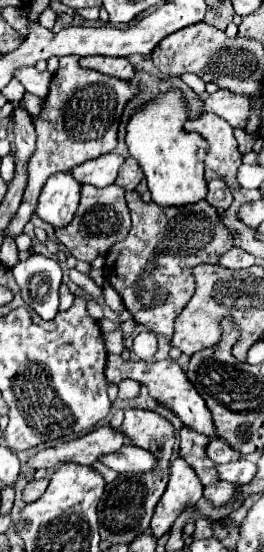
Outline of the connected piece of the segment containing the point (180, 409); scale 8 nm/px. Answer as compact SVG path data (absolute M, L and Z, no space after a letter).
M108 354L108 362L106 362L106 380L110 384L120 384L122 380L126 378L132 378L136 380L138 384L144 384L148 388L148 394L158 402L162 404L164 408L172 410L180 420L182 424L186 424L188 428L200 432L200 434L206 434L212 438L212 414L208 412L204 400L198 396L196 388L192 388L188 376L184 374L184 370L174 362L174 360L164 360L164 362L144 362L144 360L138 360L138 362L132 362L132 360L122 360L122 356L118 354Z

